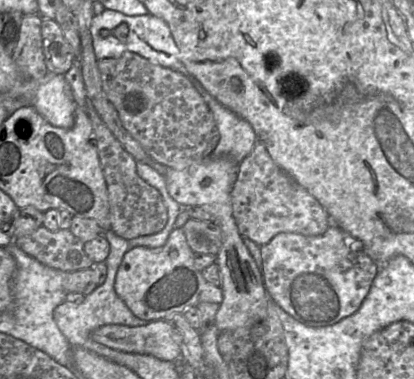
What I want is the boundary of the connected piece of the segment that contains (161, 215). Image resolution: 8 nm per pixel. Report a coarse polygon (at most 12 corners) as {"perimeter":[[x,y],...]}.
{"perimeter":[[89,100],[110,231],[128,241],[167,222],[161,194]]}

